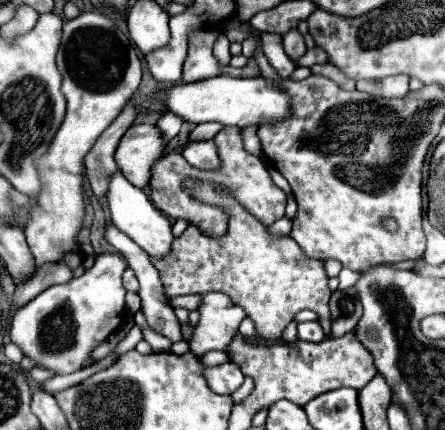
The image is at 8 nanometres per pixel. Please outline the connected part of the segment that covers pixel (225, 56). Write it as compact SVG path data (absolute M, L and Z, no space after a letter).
M220 34L218 36L218 40L216 40L216 44L214 44L214 56L216 56L216 60L222 64L222 66L228 66L230 64L230 52L228 52L228 46L230 46L230 42L228 42L228 38L224 36L224 34Z

